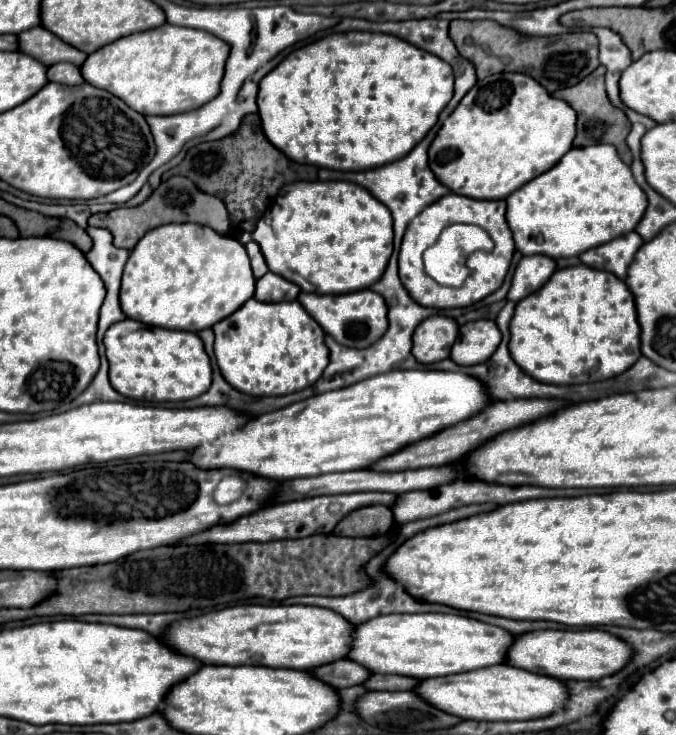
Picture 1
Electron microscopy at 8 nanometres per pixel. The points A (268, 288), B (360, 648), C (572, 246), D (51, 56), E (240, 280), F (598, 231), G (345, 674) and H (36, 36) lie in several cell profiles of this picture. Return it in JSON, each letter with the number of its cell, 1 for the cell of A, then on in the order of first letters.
{"A":1,"B":2,"C":3,"D":4,"E":5,"F":3,"G":6,"H":4}

